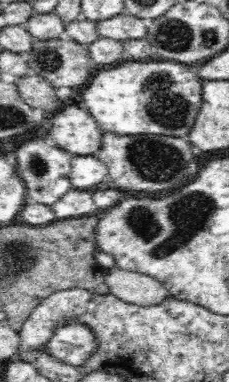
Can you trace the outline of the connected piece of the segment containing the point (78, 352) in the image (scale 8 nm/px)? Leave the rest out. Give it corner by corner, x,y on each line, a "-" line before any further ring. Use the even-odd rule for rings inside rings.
77,319
59,325
51,340
45,344
46,353
69,366
83,366
85,360
98,348
91,327

